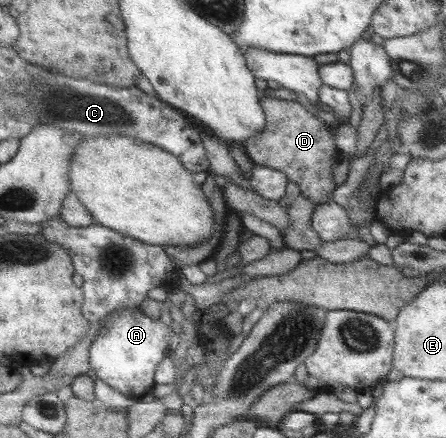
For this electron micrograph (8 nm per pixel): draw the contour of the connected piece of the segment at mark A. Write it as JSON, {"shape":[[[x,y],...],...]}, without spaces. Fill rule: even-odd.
{"shape":[[[139,306],[125,307],[120,311],[113,311],[104,318],[104,329],[101,329],[90,348],[90,363],[96,372],[96,377],[102,378],[109,386],[119,390],[127,397],[141,398],[144,395],[152,394],[157,386],[156,374],[160,364],[168,358],[169,344],[173,340],[173,328],[167,326],[159,319],[147,316]]]}

